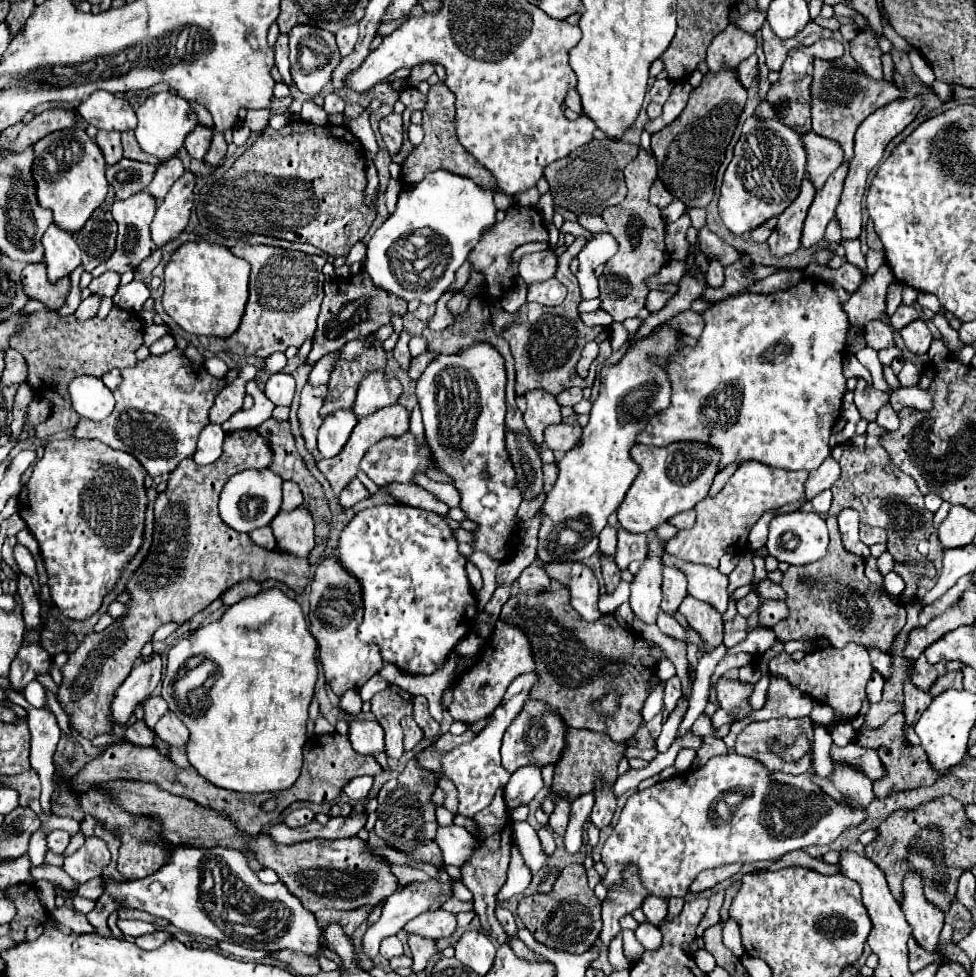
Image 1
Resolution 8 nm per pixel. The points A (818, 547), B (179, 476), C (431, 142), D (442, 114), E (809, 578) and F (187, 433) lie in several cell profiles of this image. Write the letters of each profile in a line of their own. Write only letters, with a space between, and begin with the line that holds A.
A
B
C D
E
F

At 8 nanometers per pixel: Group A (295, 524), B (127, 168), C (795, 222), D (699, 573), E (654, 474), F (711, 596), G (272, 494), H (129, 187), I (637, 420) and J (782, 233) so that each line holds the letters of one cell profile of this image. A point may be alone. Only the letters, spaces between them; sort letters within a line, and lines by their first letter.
A
B H
C J
D F
E
G
I

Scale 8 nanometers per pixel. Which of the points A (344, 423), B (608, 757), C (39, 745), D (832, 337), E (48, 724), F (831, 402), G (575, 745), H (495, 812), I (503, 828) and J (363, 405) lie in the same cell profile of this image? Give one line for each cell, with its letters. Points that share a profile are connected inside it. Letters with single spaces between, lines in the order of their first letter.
A
B G
C E
D F
H I
J

